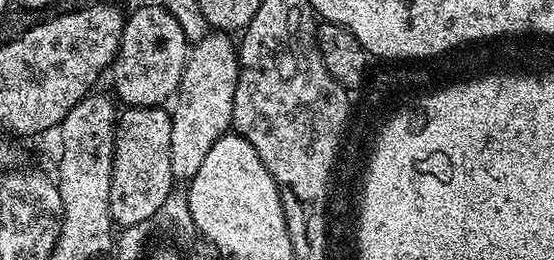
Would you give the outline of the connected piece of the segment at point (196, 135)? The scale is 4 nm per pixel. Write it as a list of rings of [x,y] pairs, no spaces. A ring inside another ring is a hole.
[[[208,33],[192,46],[185,60],[181,84],[177,87],[171,107],[171,169],[174,176],[191,177],[199,173],[203,157],[211,145],[232,128],[235,85],[241,64],[237,61],[238,48],[228,34]]]

